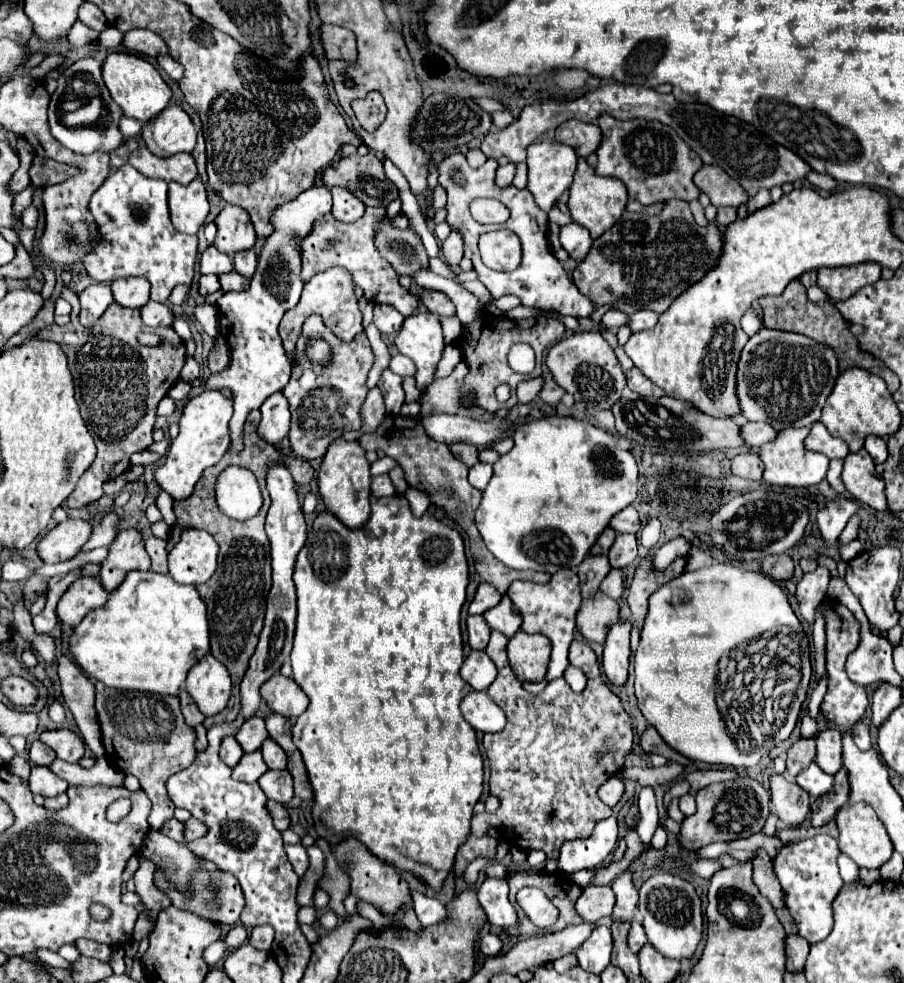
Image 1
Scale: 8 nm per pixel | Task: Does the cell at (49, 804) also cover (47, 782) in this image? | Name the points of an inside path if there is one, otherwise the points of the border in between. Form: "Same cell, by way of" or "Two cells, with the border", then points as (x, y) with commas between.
Two cells, with the border (45, 799), (49, 797), (58, 796), (58, 794), (63, 794), (64, 792), (67, 792)

